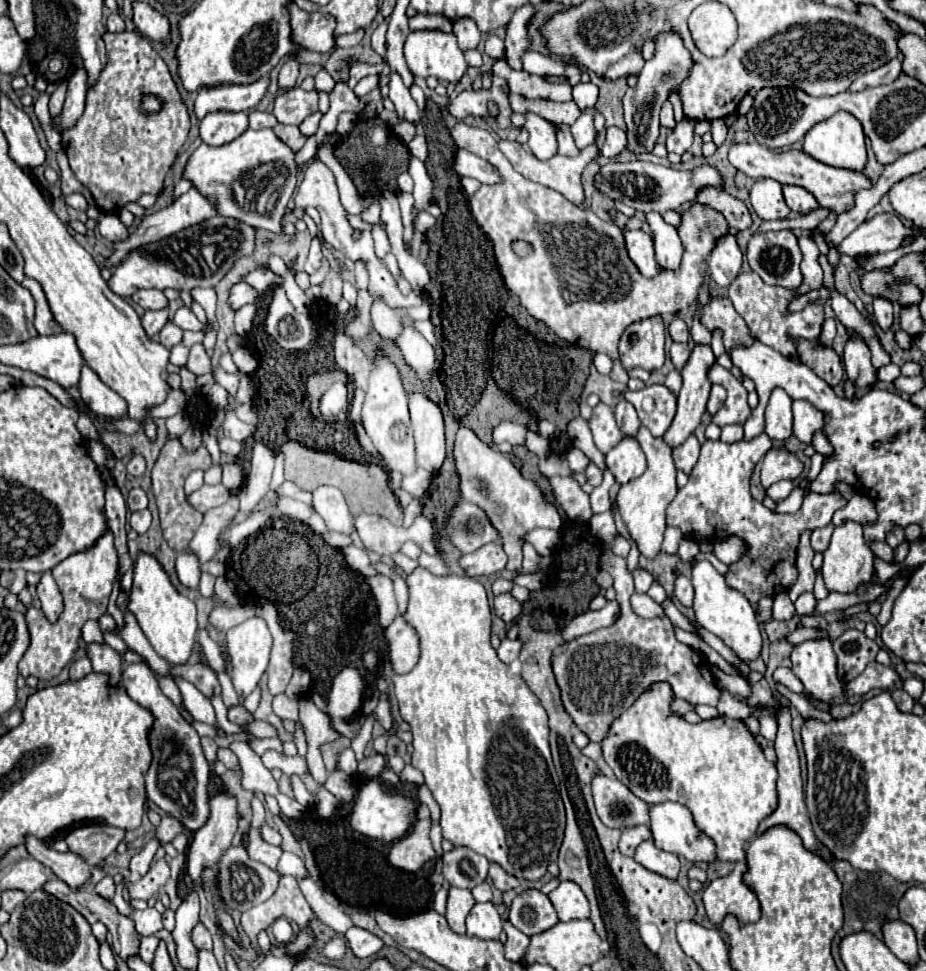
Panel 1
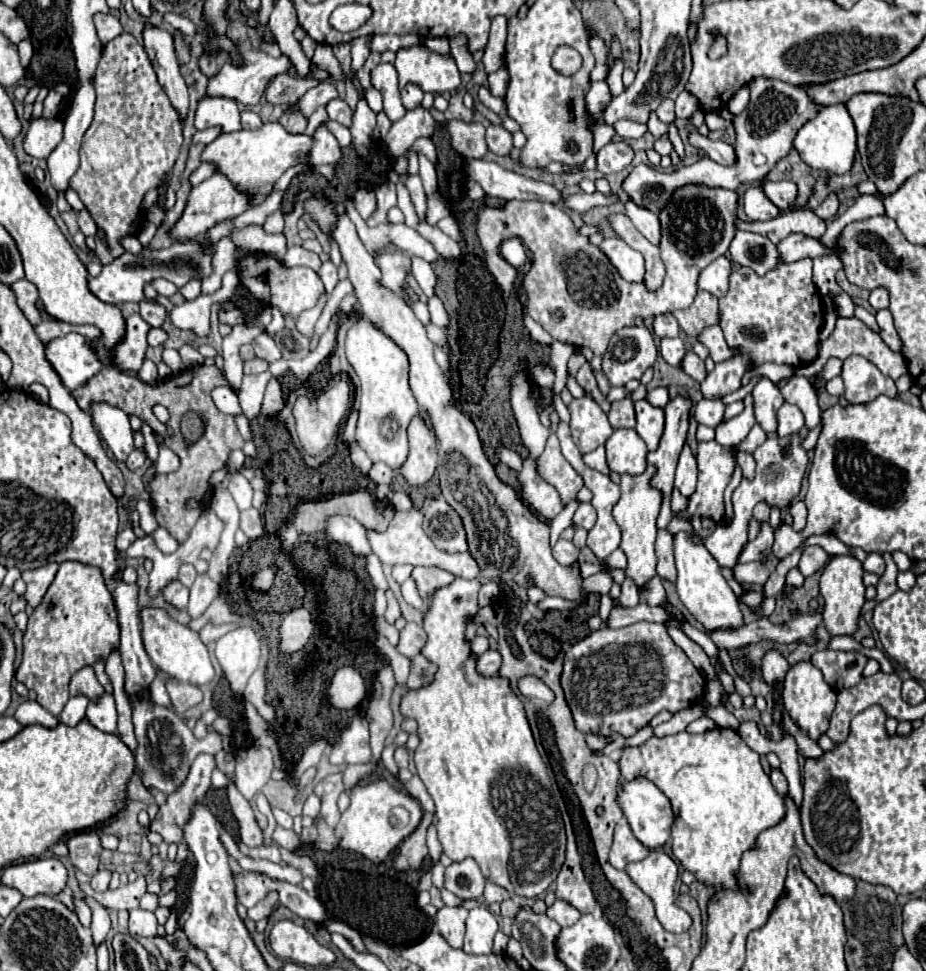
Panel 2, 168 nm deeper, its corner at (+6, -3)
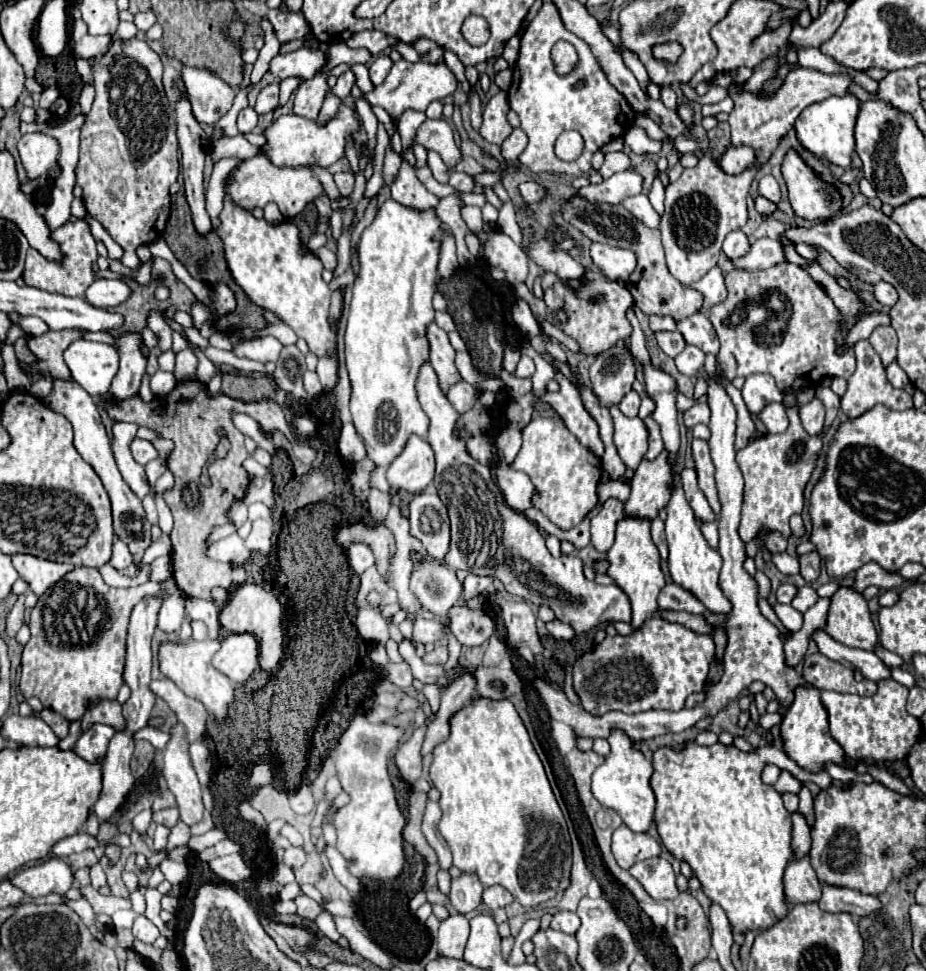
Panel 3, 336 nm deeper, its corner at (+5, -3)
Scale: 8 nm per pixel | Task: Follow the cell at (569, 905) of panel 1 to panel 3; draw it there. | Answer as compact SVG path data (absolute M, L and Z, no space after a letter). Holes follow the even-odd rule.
M557 912L551 920L551 928L565 934L575 934L579 930L579 916L575 912Z

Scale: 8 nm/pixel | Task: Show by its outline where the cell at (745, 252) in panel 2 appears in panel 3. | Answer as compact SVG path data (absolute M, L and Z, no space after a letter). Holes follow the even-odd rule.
M733 230L727 234L725 242L723 242L723 252L735 260L735 258L743 258L747 256L751 250L751 242L747 238L747 234L743 230Z

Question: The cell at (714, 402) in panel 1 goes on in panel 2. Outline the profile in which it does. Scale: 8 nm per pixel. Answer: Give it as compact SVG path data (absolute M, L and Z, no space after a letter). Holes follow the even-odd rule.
M804 258L794 264L780 264L778 270L772 270L770 274L758 276L750 268L738 268L730 274L730 290L724 298L718 300L718 314L720 314L720 328L724 332L724 338L736 354L728 358L726 362L718 362L716 368L708 374L708 378L702 382L702 394L704 398L720 398L724 394L730 394L740 388L740 380L744 376L744 370L754 364L760 366L764 362L776 362L776 364L788 364L788 366L804 366L812 362L818 354L818 334L824 324L824 306L820 292L816 284L812 282L812 260Z

